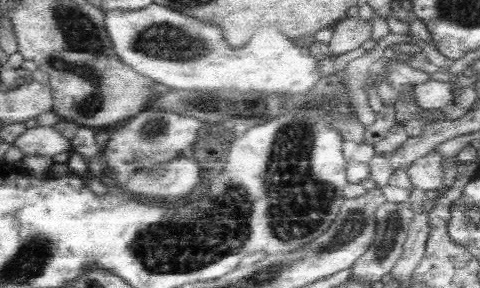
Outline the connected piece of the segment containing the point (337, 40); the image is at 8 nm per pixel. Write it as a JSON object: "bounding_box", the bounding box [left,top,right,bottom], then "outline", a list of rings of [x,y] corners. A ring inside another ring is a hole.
{"bounding_box":[328,18,372,56],"outline":[[[345,18],[333,28],[333,37],[328,43],[331,56],[347,54],[359,48],[372,36],[372,26],[361,18]]]}

